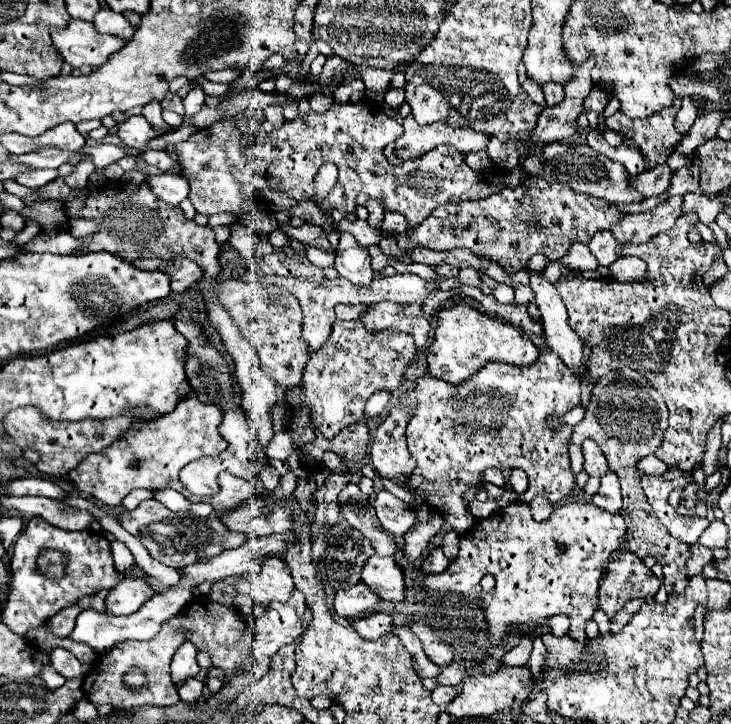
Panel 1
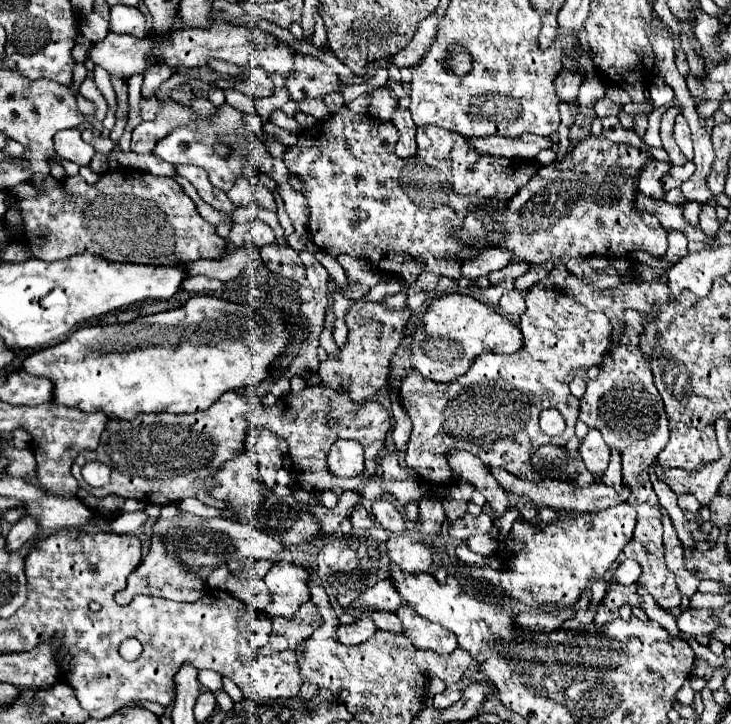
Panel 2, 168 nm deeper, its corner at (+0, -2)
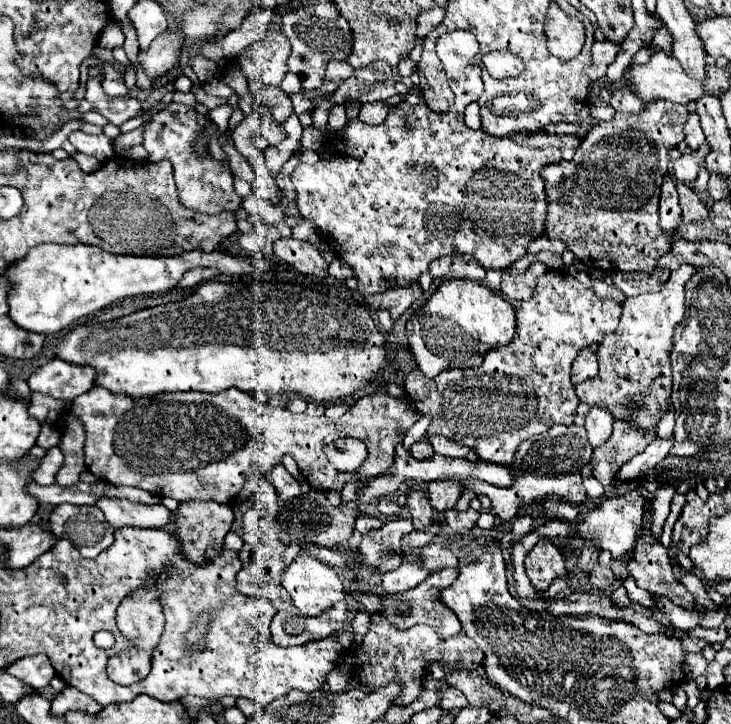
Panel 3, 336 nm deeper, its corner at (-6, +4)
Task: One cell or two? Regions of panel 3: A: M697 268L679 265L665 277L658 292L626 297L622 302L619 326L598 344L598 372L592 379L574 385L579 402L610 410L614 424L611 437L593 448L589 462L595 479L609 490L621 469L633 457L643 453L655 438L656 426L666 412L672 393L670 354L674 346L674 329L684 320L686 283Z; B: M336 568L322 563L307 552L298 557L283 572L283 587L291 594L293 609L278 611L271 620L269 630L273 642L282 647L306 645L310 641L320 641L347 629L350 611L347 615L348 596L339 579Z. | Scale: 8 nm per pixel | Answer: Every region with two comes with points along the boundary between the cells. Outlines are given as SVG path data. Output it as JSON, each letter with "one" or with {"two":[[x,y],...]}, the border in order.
{"A":{"two":[[614,418],[620,417],[623,420],[632,421],[642,426],[652,424],[655,426]]},"B":{"two":[[346,600],[340,599],[336,601],[317,616],[306,615],[293,609]]}}

